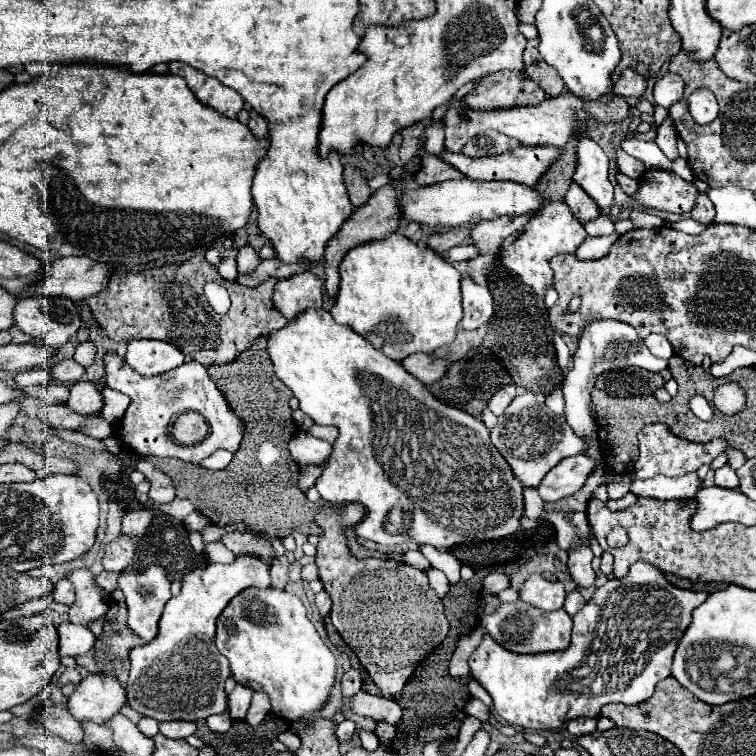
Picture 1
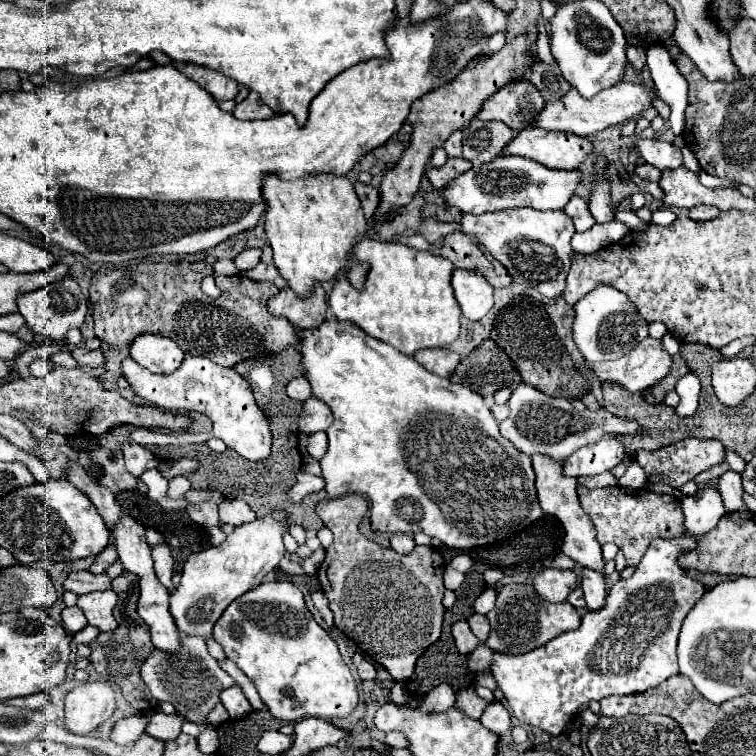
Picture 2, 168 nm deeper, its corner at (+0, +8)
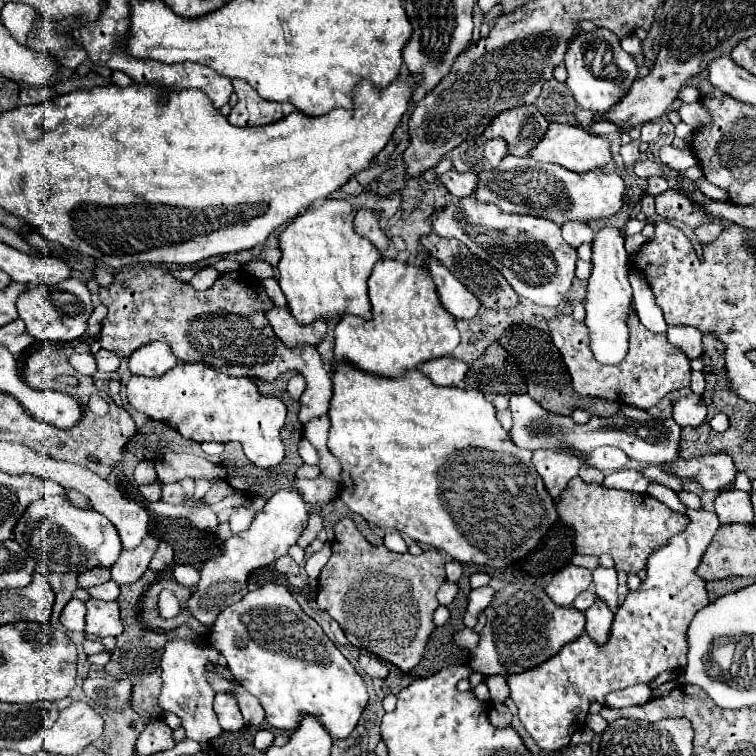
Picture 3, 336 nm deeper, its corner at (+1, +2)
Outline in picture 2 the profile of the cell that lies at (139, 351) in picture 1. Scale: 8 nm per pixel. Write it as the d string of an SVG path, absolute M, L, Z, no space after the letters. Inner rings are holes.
M137 336L129 346L129 356L155 374L169 374L183 362L183 350L165 336Z

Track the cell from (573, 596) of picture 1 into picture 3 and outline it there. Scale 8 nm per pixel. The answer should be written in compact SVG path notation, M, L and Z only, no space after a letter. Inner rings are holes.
M586 590L586 592L582 592L576 600L574 600L574 606L578 608L578 610L588 610L592 604L596 602L596 594L594 594L594 590Z

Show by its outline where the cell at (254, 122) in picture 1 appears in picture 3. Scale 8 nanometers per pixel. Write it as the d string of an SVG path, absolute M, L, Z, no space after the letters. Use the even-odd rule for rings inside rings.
M233 79L234 93L238 97L236 106L232 108L228 122L232 126L264 126L274 124L294 112L296 108L290 104L276 104L268 102L258 96L258 92L242 79Z

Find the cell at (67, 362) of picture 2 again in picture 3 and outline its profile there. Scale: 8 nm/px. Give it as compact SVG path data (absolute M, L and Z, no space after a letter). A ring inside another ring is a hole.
M86 352L86 354L72 354L68 360L70 360L70 364L72 364L80 374L94 376L94 374L98 372L96 360L94 360L94 356L92 356L90 352Z

